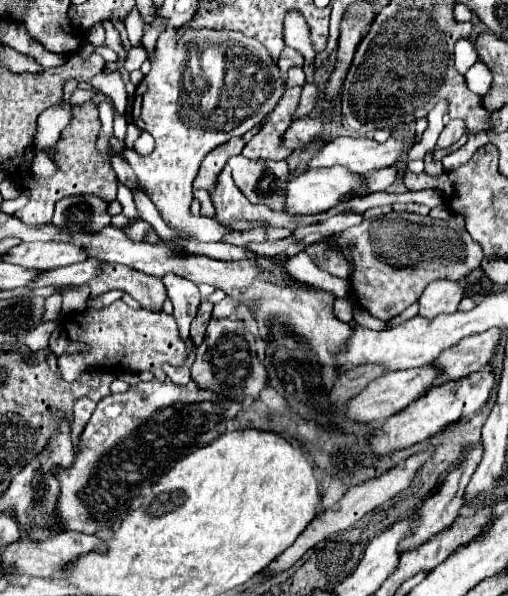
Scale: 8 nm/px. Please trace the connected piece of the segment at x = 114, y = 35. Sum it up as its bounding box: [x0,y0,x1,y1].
[102,21,127,60]

